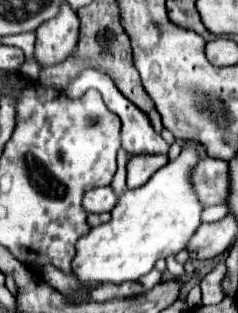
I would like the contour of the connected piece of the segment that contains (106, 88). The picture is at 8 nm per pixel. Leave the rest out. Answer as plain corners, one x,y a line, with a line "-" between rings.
88,66
88,68
84,68
74,80
70,80
70,84
66,86
64,92
70,94
68,98
80,98
84,92
88,92
88,90
92,90
92,88
102,94
106,106
108,106
114,114
118,114
118,118
122,120
122,146
128,150
128,154
158,154
158,152
168,152
166,140
164,140
160,134
154,132
154,128
152,128
148,116
146,116
138,106
134,106
132,102
128,102
128,98
124,98
124,96
120,94
120,90
116,88
116,84
112,82
112,78
110,78
108,74
102,74
100,70

